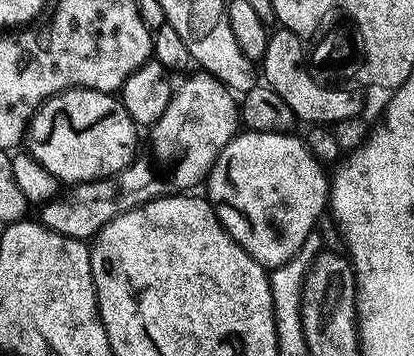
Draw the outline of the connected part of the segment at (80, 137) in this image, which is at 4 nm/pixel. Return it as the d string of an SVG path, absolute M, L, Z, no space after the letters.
M62 90L47 99L31 117L25 146L60 183L76 184L118 176L136 161L140 131L122 101L100 90Z

